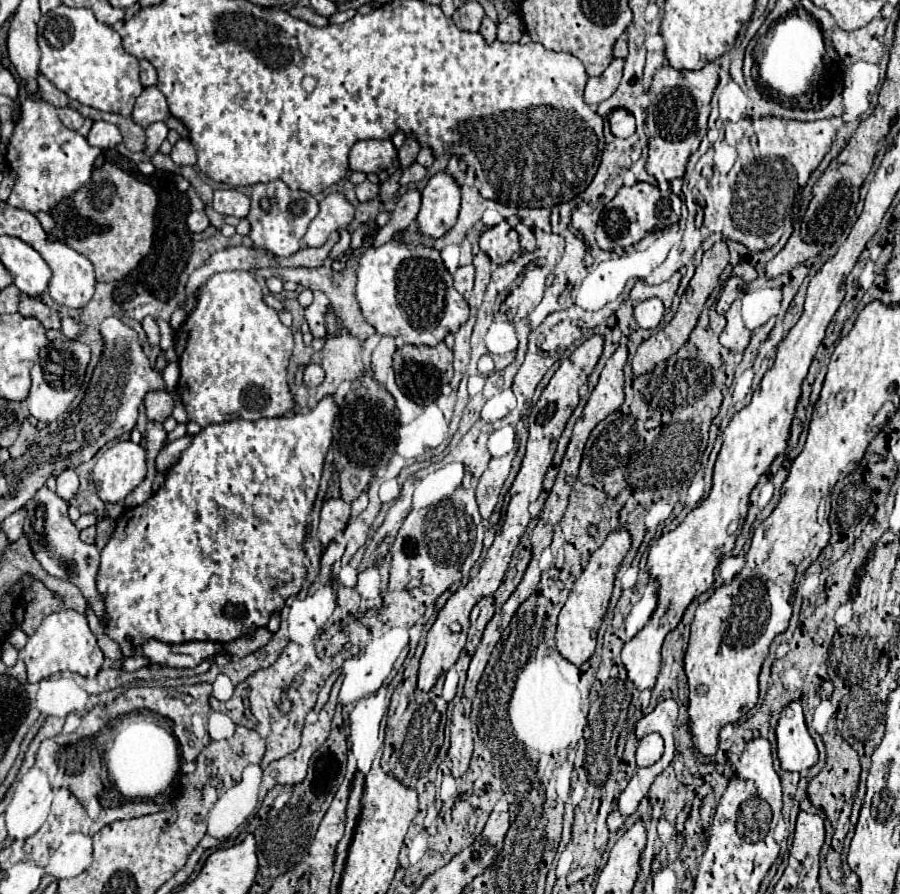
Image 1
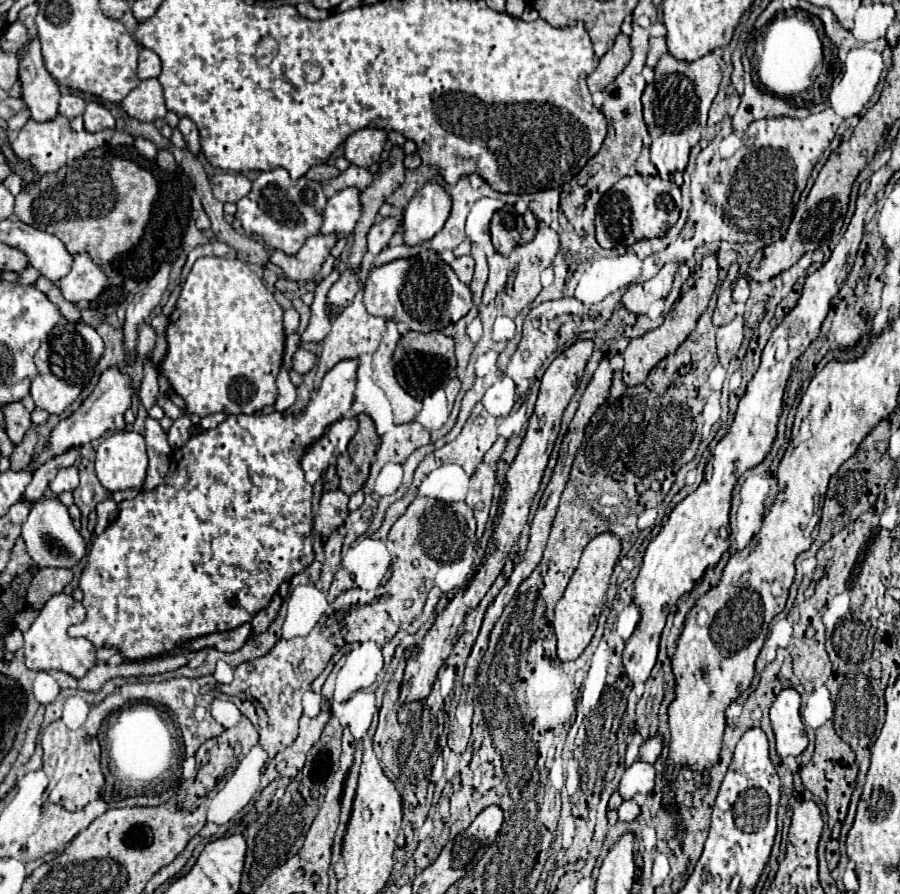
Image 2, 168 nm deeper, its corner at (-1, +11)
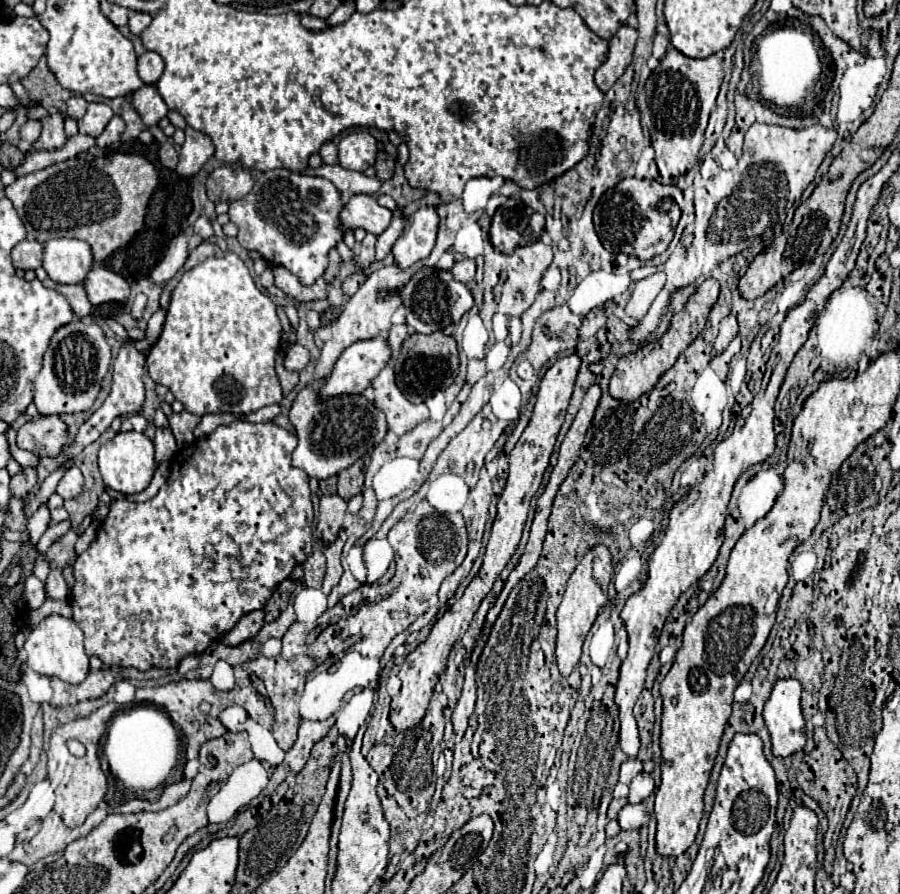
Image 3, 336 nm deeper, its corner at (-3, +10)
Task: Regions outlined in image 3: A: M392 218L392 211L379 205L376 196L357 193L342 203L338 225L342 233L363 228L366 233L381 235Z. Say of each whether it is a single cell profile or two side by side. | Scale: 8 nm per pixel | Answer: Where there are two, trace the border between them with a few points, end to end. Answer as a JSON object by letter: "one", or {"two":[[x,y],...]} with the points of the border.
{"A":"one"}

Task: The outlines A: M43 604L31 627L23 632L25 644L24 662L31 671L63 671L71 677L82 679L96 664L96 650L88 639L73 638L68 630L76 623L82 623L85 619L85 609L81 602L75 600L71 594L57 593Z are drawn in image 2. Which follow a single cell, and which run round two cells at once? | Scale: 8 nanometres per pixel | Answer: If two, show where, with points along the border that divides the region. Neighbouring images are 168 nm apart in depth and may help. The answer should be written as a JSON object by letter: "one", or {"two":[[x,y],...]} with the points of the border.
{"A":"one"}

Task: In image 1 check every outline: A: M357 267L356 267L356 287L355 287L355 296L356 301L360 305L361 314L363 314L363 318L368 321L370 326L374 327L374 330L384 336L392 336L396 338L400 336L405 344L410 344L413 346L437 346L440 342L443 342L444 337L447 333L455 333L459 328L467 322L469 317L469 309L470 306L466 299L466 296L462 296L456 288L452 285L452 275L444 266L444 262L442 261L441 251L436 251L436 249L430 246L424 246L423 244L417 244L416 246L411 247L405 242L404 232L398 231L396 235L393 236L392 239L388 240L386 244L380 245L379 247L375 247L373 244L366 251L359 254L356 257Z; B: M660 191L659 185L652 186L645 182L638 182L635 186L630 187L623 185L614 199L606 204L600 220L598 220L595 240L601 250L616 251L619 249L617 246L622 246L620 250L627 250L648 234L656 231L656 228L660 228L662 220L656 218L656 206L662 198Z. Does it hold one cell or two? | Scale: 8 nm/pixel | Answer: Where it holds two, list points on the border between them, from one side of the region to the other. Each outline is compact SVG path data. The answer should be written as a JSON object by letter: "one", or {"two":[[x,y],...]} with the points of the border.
{"A":"one","B":"one"}

